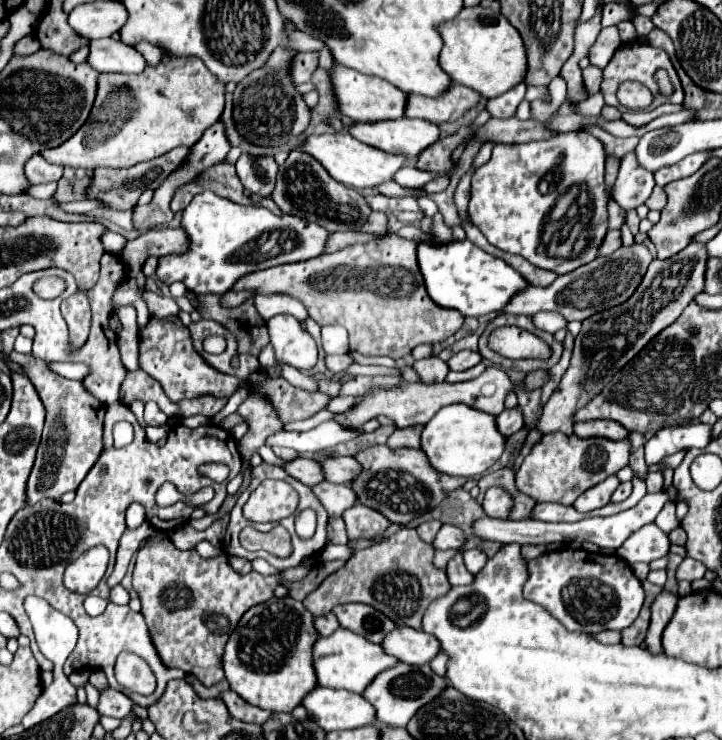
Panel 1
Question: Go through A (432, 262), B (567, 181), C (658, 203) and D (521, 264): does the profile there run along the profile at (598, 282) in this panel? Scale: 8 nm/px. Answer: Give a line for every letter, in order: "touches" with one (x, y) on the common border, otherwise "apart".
A: touches (517, 295)
B: touches (578, 267)
C: apart
D: touches (545, 286)

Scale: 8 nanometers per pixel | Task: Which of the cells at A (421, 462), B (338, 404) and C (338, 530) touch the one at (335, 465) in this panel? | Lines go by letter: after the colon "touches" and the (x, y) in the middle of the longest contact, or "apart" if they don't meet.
A: touches (361, 470)
B: apart
C: apart

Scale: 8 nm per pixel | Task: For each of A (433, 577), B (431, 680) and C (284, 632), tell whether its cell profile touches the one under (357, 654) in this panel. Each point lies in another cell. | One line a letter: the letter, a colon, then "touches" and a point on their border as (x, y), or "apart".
A: apart
B: touches (379, 674)
C: touches (312, 661)

